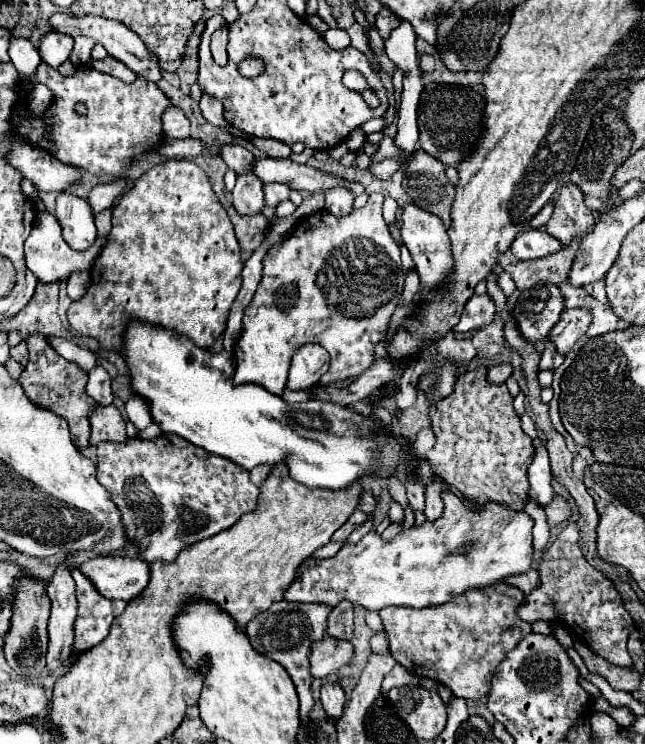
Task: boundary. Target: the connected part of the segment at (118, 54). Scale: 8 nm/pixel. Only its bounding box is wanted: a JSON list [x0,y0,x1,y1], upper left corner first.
[50,13,162,81]

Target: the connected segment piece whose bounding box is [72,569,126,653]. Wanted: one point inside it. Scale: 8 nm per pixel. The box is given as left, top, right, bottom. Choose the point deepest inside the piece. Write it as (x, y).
(95, 613)

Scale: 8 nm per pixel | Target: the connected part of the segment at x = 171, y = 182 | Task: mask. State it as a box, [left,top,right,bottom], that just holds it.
[68,159,242,355]

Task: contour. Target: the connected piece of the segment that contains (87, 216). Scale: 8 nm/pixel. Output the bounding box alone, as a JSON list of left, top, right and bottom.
[56,193,96,251]

